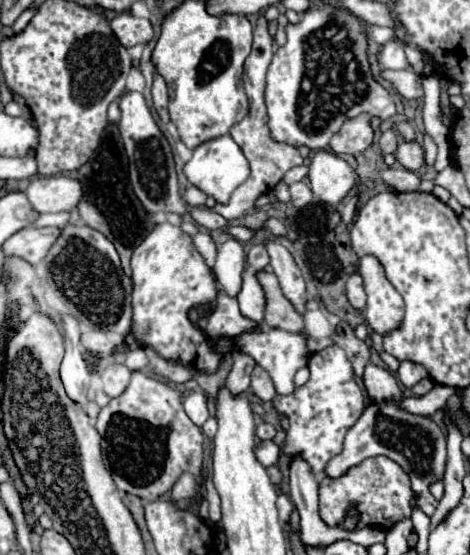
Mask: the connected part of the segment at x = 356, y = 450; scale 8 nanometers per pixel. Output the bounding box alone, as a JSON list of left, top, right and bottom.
[325,364,447,516]

